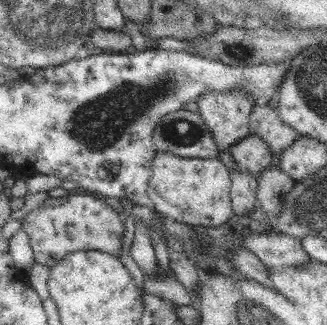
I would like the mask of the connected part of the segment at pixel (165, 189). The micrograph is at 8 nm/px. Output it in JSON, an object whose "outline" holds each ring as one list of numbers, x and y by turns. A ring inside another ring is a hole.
{"outline":[[157,150,147,188,153,208,168,218,190,226,220,227,232,218,231,174,218,158,182,158]]}

